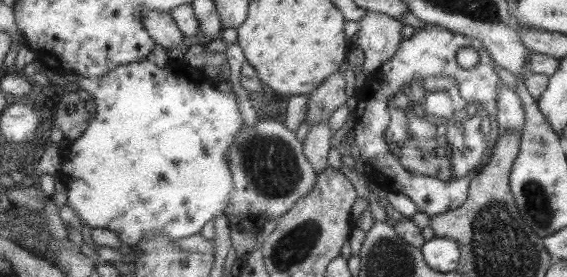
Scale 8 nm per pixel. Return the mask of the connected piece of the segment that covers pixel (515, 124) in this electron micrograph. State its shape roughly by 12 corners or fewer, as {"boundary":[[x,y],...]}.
{"boundary":[[501,84],[500,132],[521,133],[525,115],[519,97]]}

